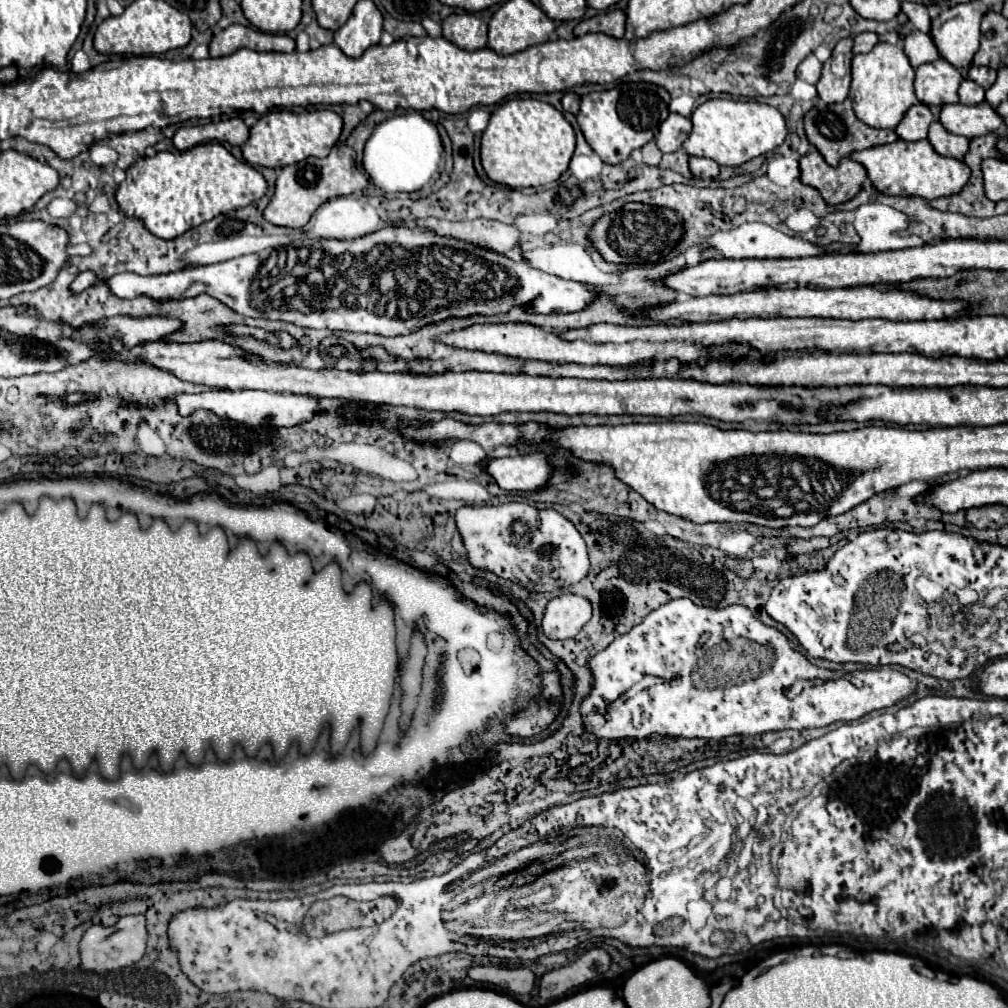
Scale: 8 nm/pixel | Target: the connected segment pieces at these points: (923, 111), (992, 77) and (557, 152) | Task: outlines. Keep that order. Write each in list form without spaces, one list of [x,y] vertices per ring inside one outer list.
[[[918,103],[904,113],[902,121],[898,123],[898,127],[894,131],[904,141],[920,141],[920,139],[926,139],[928,127],[932,121],[934,121],[934,117],[932,117],[930,109],[922,103]]]
[[[972,65],[970,71],[968,71],[968,77],[972,81],[976,81],[978,85],[982,85],[984,89],[988,89],[996,81],[996,71],[990,69],[990,67],[976,67],[976,65]]]
[[[508,99],[490,117],[482,133],[480,157],[486,175],[512,189],[538,187],[556,181],[572,159],[576,137],[572,125],[550,103],[538,99]]]

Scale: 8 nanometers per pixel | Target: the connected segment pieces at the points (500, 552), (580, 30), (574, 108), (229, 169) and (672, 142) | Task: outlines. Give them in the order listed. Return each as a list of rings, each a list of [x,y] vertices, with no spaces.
[[[526,503],[460,507],[456,523],[472,567],[492,571],[528,591],[546,593],[560,587],[568,589],[582,581],[590,569],[582,535],[554,509],[536,509]]]
[[[610,9],[606,13],[600,13],[592,19],[584,19],[574,27],[574,35],[586,35],[586,33],[606,33],[610,37],[624,37],[624,23],[626,15],[620,9]]]
[[[574,91],[564,93],[562,107],[564,107],[564,111],[568,111],[568,113],[572,113],[572,115],[577,115],[580,109],[580,97],[578,97]]]
[[[206,143],[206,145],[196,145],[188,151],[162,151],[156,153],[154,157],[142,157],[136,163],[132,163],[126,171],[126,181],[122,181],[114,193],[114,199],[118,203],[120,213],[126,217],[136,217],[144,221],[144,225],[154,233],[156,237],[162,239],[176,239],[182,233],[186,233],[192,227],[202,225],[204,221],[214,219],[220,213],[228,213],[232,209],[246,207],[260,197],[264,197],[268,185],[266,179],[248,163],[238,161],[226,147],[220,143]]]
[[[670,113],[668,119],[660,125],[660,133],[656,137],[656,145],[662,153],[674,153],[682,147],[684,139],[690,135],[692,123],[688,117],[678,113]]]

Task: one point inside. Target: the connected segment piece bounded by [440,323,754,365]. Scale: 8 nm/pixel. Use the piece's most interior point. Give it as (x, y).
(521, 340)

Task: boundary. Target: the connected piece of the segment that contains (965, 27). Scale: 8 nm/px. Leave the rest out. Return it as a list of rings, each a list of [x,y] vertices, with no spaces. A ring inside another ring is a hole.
[[[982,1],[956,5],[932,19],[930,37],[940,57],[954,67],[970,67],[980,47],[980,21],[990,11]]]

